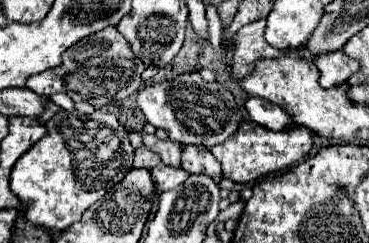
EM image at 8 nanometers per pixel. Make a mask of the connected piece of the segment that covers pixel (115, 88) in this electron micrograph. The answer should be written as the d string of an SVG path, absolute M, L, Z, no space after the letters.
M110 25L72 45L62 55L62 65L58 69L48 69L38 77L30 77L26 87L46 97L54 93L66 93L74 101L88 101L96 109L102 109L112 101L120 101L134 95L142 85L140 75L144 69L146 65L138 61L138 57L132 53L130 43L118 33L116 27Z

